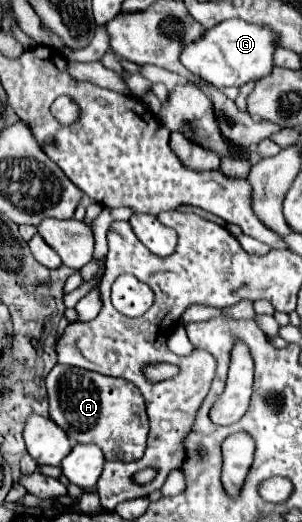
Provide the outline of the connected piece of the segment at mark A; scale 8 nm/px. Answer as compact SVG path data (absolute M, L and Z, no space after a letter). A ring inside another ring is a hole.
M57 364L47 374L45 386L49 416L71 440L79 444L97 444L103 450L105 460L133 462L143 456L149 434L149 418L145 412L145 400L135 384L129 384L123 378L109 378L75 366Z

